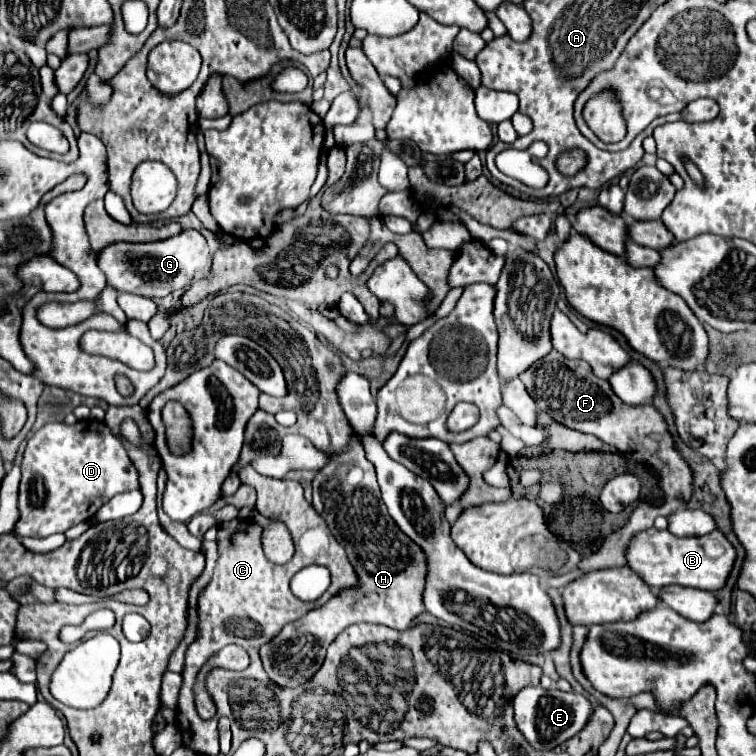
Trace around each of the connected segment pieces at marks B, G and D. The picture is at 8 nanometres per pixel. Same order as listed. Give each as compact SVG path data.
M649 528L639 532L627 548L627 564L633 568L653 590L669 584L691 586L699 590L721 590L733 570L737 550L719 532L697 536L697 538L677 538L669 530Z
M193 228L183 230L167 240L141 242L141 244L115 242L97 252L97 264L107 276L107 286L115 288L117 292L131 292L149 298L167 296L173 290L187 286L193 280L195 270L197 268L203 270L205 266L209 266L209 262L211 254L207 240L201 232Z
M81 420L73 426L65 422L47 423L35 432L25 448L19 485L19 512L21 518L17 522L17 534L21 538L33 536L43 538L55 532L65 532L67 528L91 520L97 510L107 504L115 494L129 492L139 488L139 474L135 466L129 462L129 456L123 448L123 442L111 434L111 430L99 420Z

